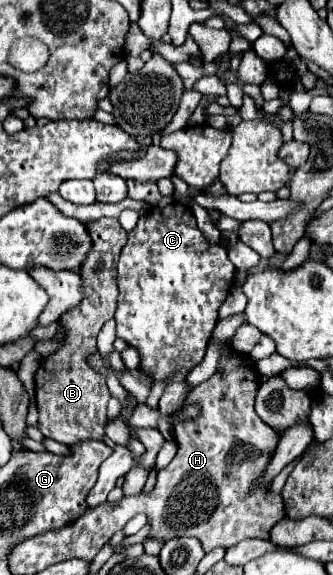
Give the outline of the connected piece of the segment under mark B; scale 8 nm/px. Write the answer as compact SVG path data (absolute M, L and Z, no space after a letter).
M97 219L85 223L89 229L89 237L93 241L93 249L89 257L85 257L85 265L81 265L79 275L85 281L85 297L77 309L63 313L59 327L61 333L55 335L53 341L59 343L59 349L49 357L41 357L37 375L35 375L35 397L39 421L37 429L63 445L73 445L85 439L103 439L103 425L107 419L107 399L109 389L105 385L105 377L89 365L89 357L97 353L95 339L101 327L113 319L117 307L117 257L127 241L127 231L121 227L117 219Z

